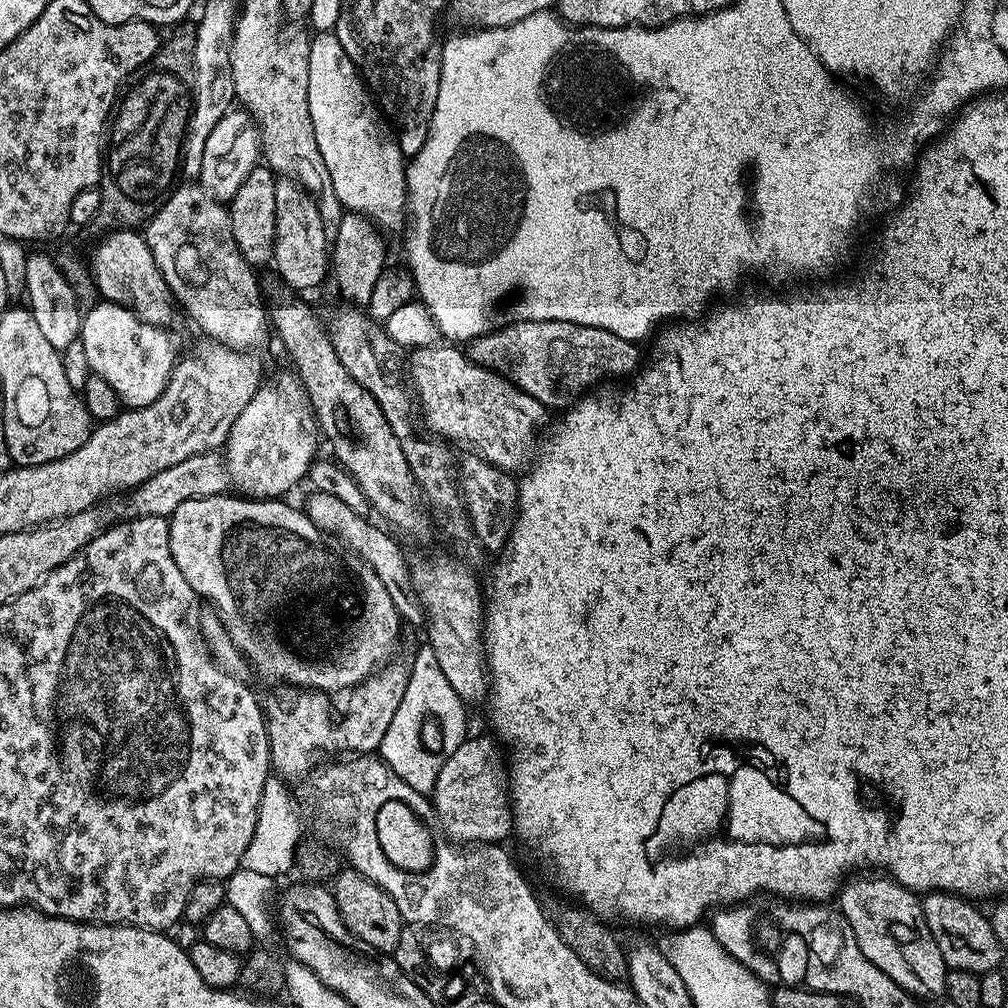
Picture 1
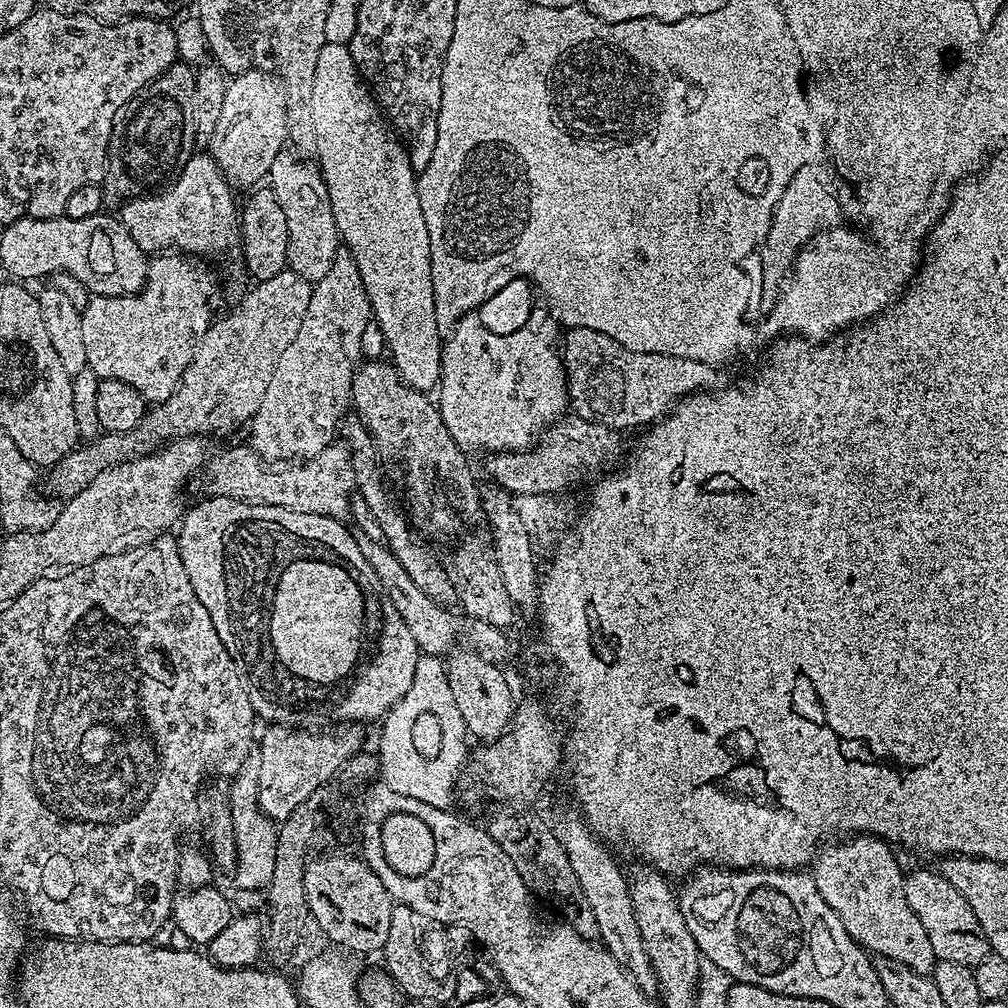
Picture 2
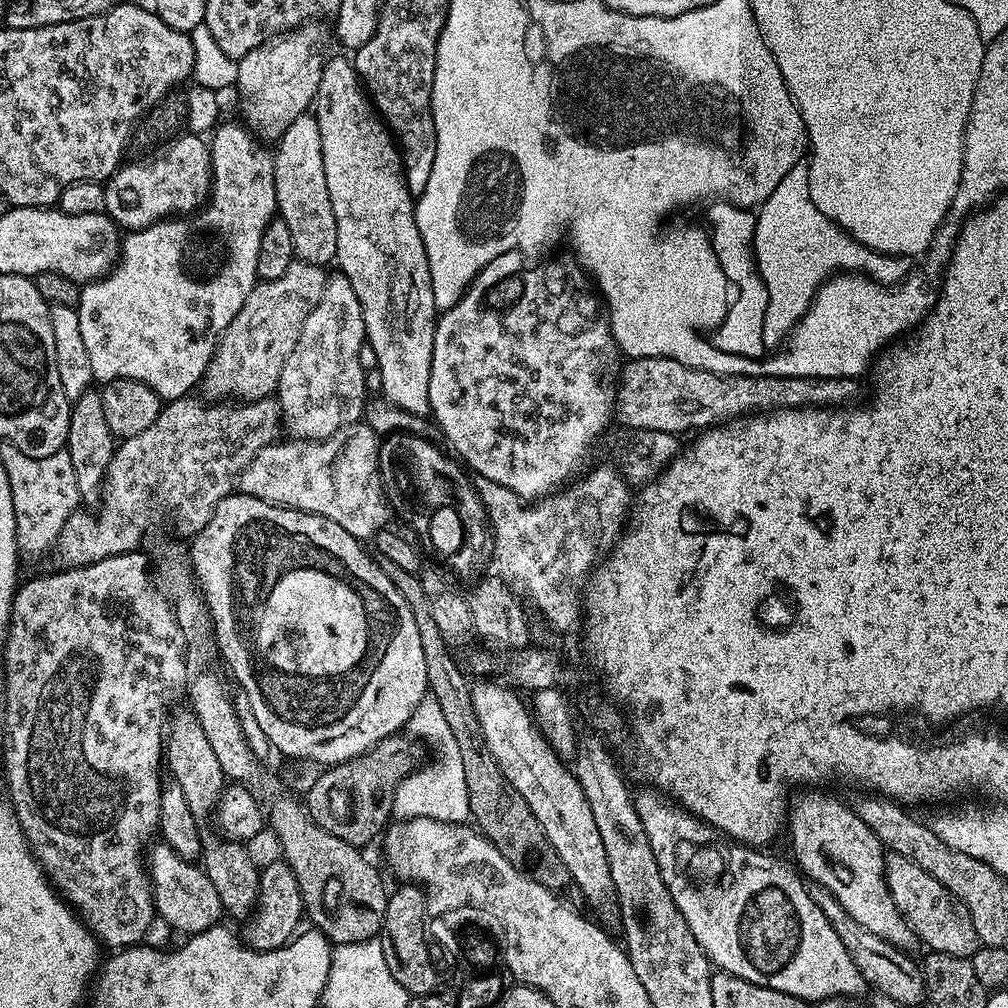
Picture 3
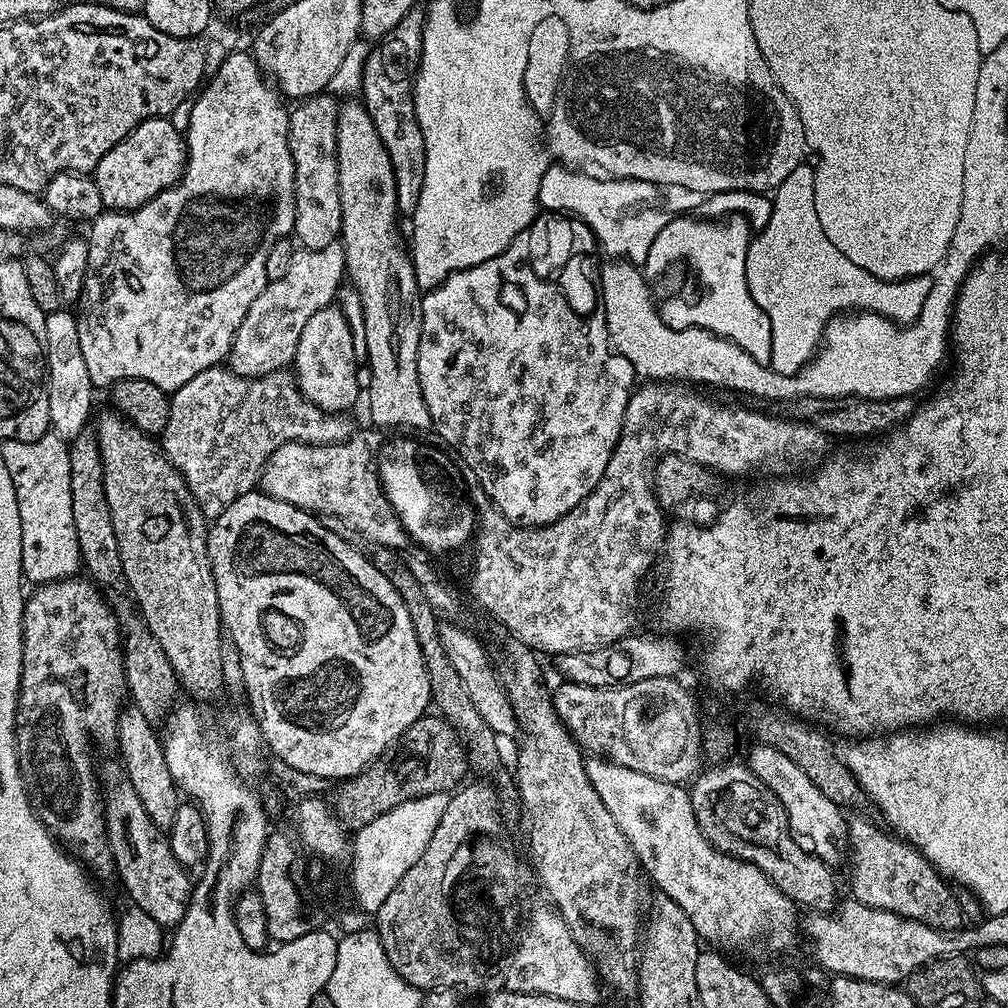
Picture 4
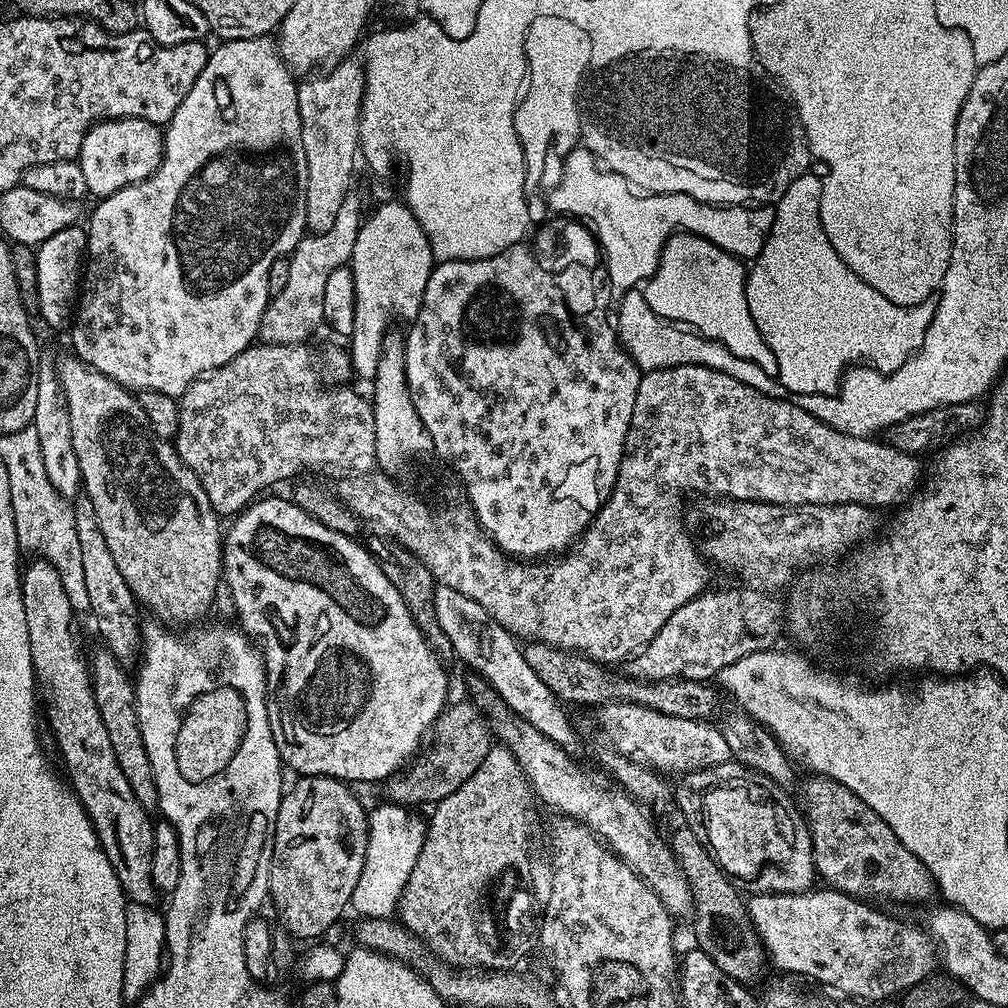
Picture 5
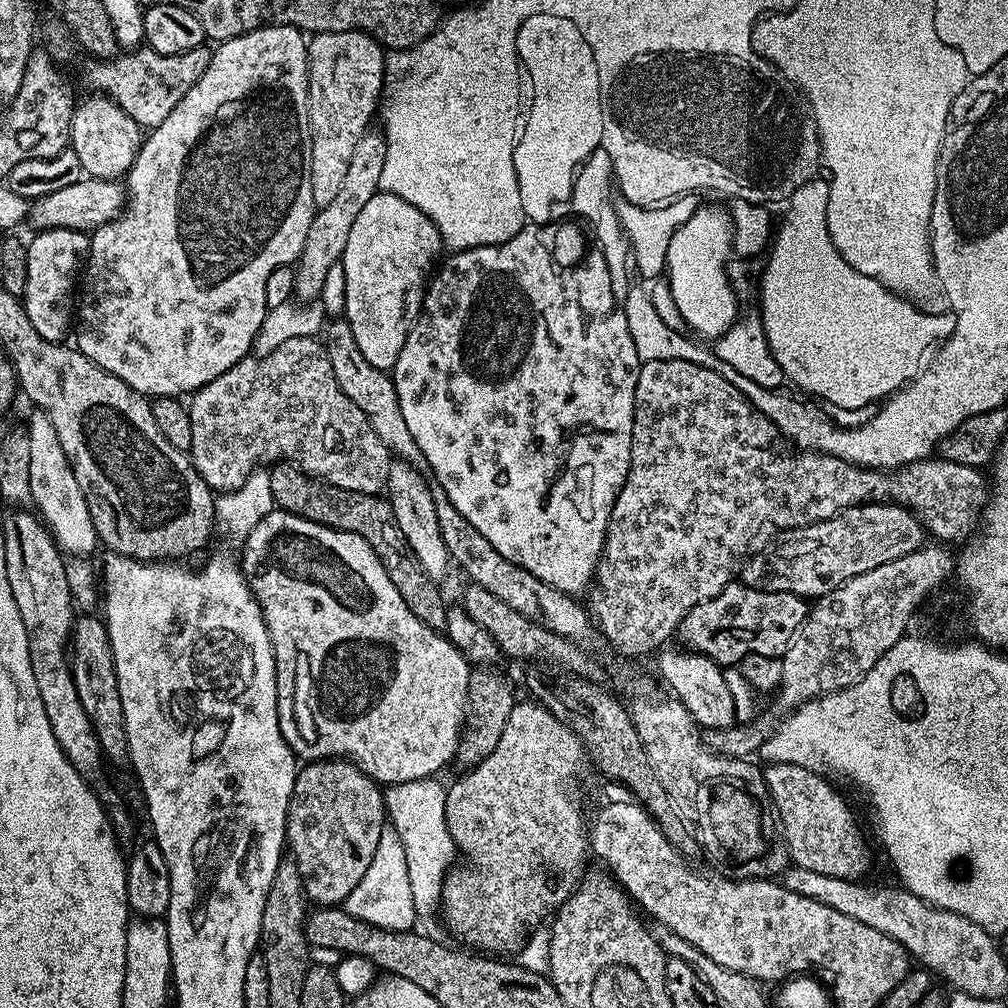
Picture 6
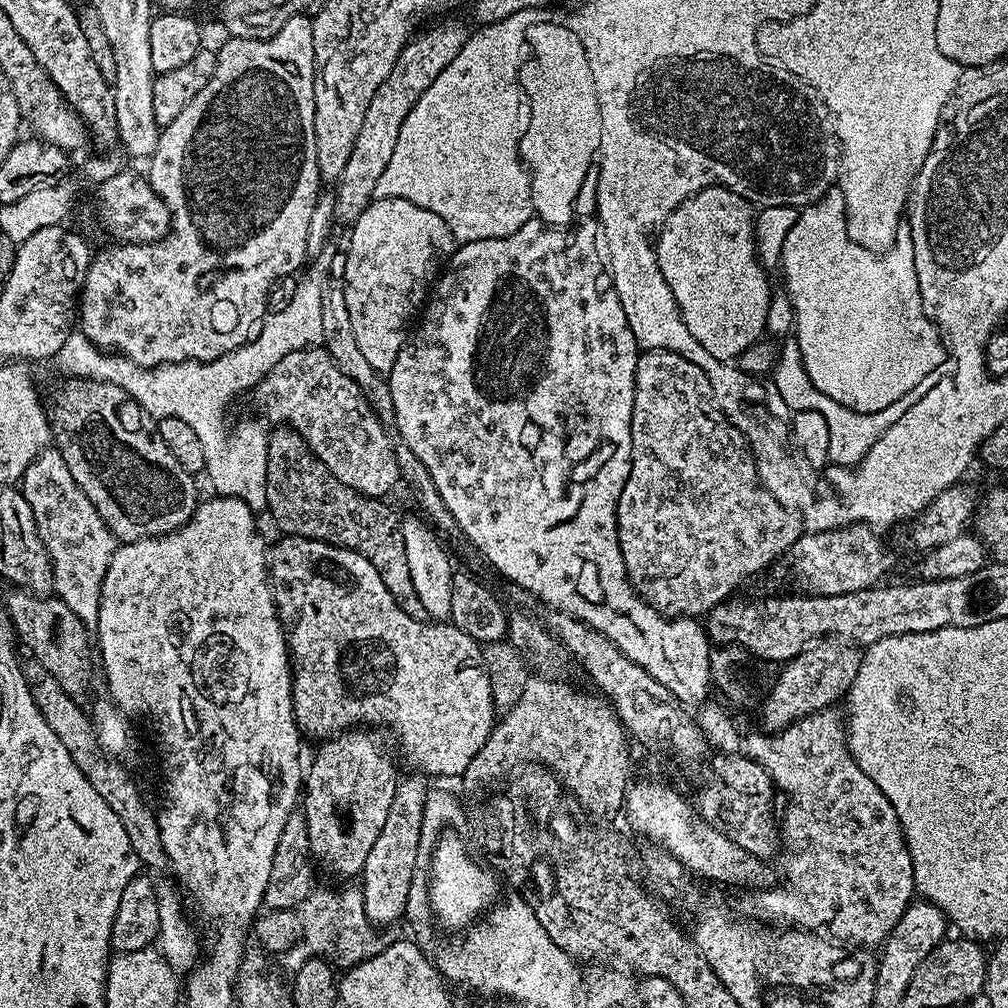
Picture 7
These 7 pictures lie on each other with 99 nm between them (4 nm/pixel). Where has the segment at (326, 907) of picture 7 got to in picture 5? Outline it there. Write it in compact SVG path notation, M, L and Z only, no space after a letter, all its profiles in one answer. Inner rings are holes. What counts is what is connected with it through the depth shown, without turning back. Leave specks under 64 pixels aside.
M383 802L368 814L366 861L363 862L359 886L352 895L351 907L366 918L389 918L399 907L402 890L417 862L427 836L427 823L405 805Z

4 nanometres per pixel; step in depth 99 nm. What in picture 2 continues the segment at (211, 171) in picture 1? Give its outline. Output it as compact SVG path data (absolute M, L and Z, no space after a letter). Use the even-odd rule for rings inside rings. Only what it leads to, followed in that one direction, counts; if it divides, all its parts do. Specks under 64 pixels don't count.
M250 68L247 72L235 73L227 81L222 114L219 115L217 126L214 127L210 145L210 155L220 167L220 173L237 189L251 189L267 177L270 166L274 166L274 158L278 158L278 154L285 151L287 140L288 101L284 94L284 85L268 70Z

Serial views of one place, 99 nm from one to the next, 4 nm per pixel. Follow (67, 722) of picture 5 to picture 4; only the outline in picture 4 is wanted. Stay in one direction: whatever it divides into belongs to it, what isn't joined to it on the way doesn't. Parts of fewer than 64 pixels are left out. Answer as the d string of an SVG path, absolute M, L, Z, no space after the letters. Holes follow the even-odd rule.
M119 763L102 768L102 795L104 798L104 824L108 827L108 845L112 850L115 875L120 875L124 888L135 907L150 914L163 926L179 925L192 901L193 877L188 877L185 865L174 858L172 847L168 845L165 829L150 822L146 806L138 802L134 786Z

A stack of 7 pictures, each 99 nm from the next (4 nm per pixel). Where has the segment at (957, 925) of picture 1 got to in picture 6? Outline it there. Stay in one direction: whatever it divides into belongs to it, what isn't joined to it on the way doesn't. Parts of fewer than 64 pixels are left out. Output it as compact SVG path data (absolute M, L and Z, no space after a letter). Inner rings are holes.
M769 763L763 769L767 799L772 799L784 827L787 855L798 868L814 870L843 880L859 881L872 864L872 852L852 808L819 776L819 771L802 764Z

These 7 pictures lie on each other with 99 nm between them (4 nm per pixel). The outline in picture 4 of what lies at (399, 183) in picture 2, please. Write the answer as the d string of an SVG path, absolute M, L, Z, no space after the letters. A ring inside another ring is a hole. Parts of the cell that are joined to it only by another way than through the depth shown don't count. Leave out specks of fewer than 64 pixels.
M359 99L352 100L349 104L341 103L339 105L340 113L338 114L338 194L342 198L342 226L340 227L340 240L344 246L344 266L346 269L347 279L352 280L356 287L356 292L360 295L360 312L364 315L364 340L362 336L362 352L368 355L366 367L370 370L370 386L366 389L366 400L368 396L368 412L372 415L372 420L381 429L396 428L392 430L412 430L408 428L432 428L432 419L430 410L426 406L426 398L422 398L422 386L418 382L418 346L422 338L422 290L416 281L414 266L409 249L400 241L400 232L396 229L396 220L398 213L396 210L396 183L394 182L394 166L390 162L390 154L386 154L386 146L382 146L382 138L370 118L370 114L365 110L363 103Z

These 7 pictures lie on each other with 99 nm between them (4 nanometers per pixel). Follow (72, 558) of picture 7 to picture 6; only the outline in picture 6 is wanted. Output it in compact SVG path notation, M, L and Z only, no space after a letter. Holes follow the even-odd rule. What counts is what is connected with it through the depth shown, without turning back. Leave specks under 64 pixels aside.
M42 411L33 413L26 429L30 448L31 503L34 508L36 506L35 511L52 533L52 539L61 553L72 558L91 557L91 552L98 548L98 537L86 506L86 498L78 486L78 478L74 478L74 470L66 458L66 450L62 450L62 442L58 442L58 430L54 430L54 422L50 422L48 415Z

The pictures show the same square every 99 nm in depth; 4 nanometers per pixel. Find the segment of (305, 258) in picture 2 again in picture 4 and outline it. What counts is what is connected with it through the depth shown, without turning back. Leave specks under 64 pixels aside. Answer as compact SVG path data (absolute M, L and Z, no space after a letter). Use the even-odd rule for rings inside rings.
M321 94L299 101L291 109L288 118L288 141L290 154L294 158L296 195L292 231L300 248L318 250L322 246L330 246L340 240L342 198L338 194L338 134L336 133L339 113L337 97L332 94Z

